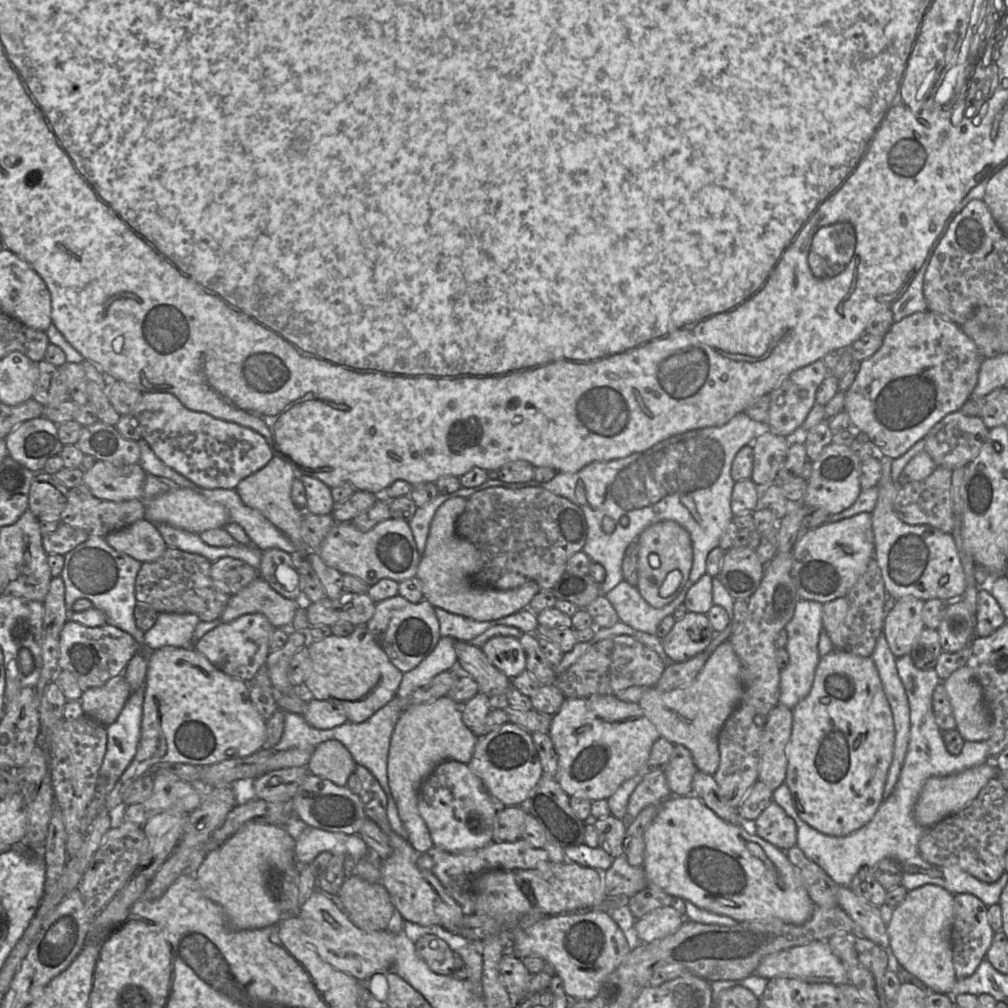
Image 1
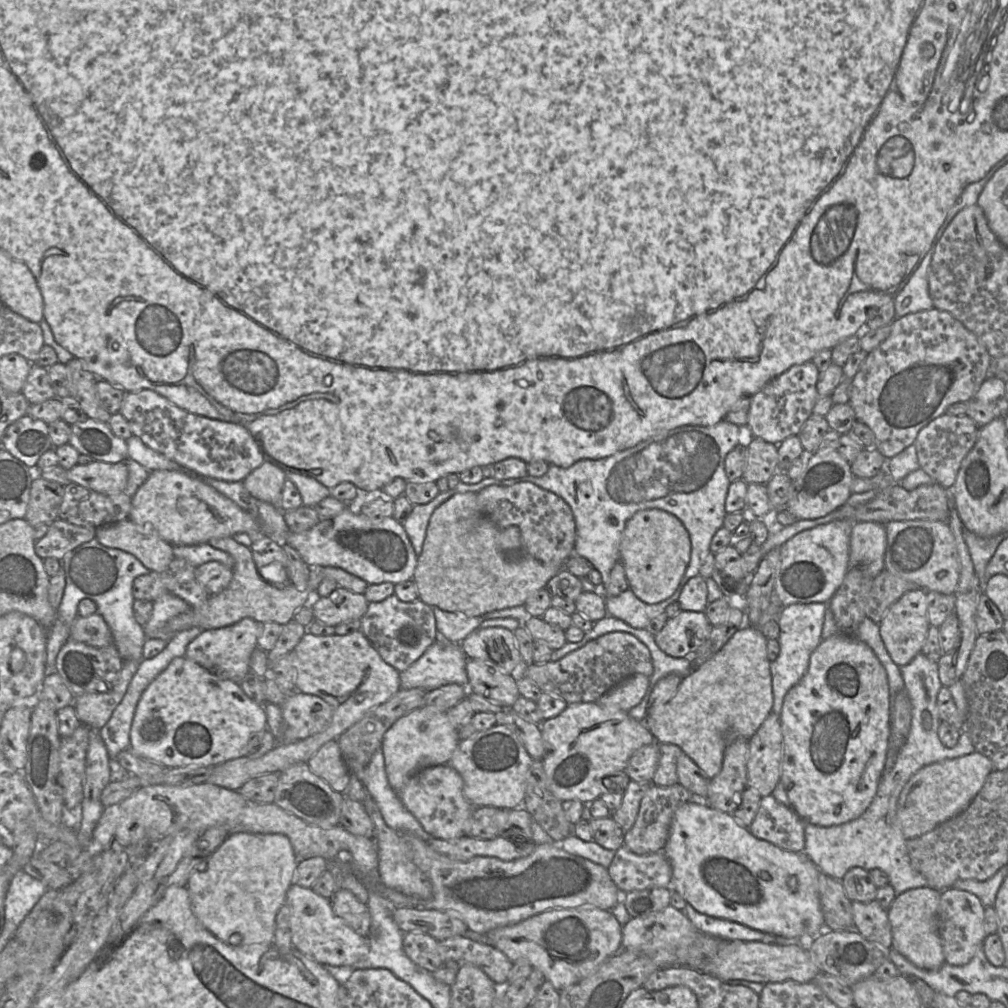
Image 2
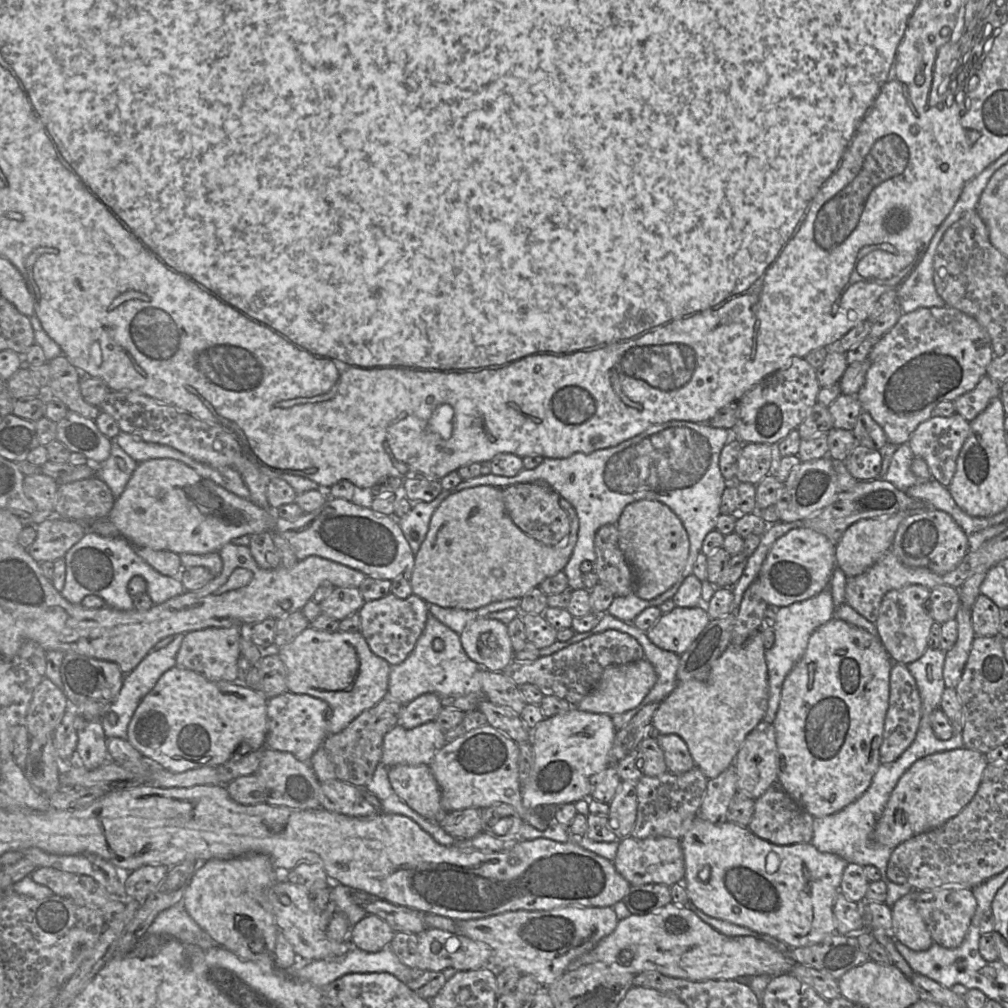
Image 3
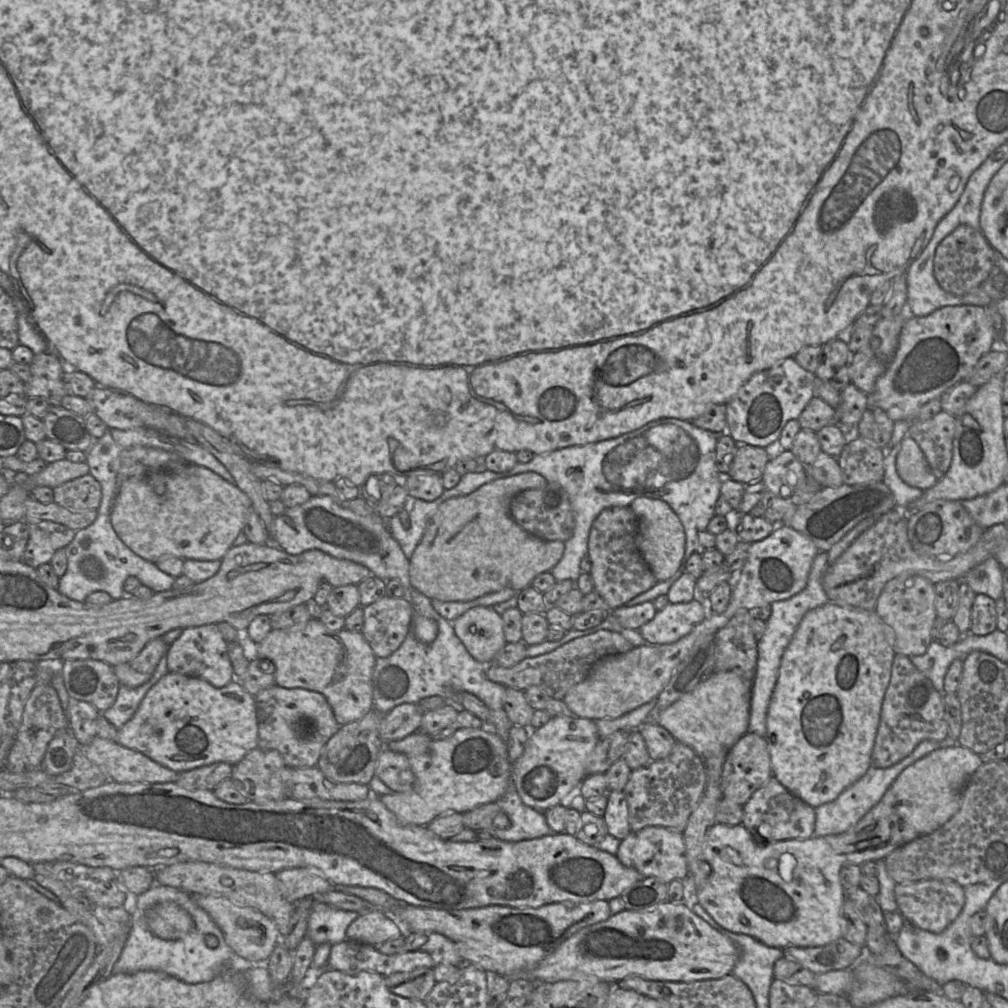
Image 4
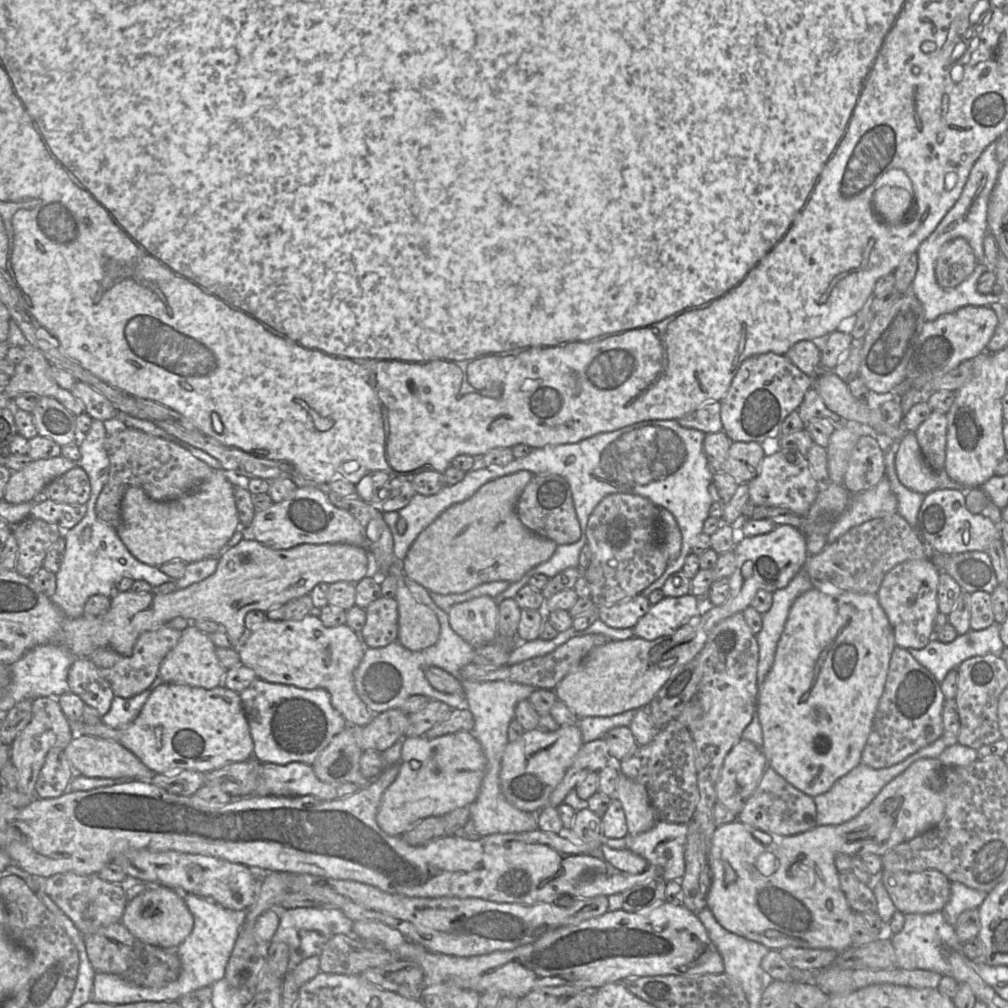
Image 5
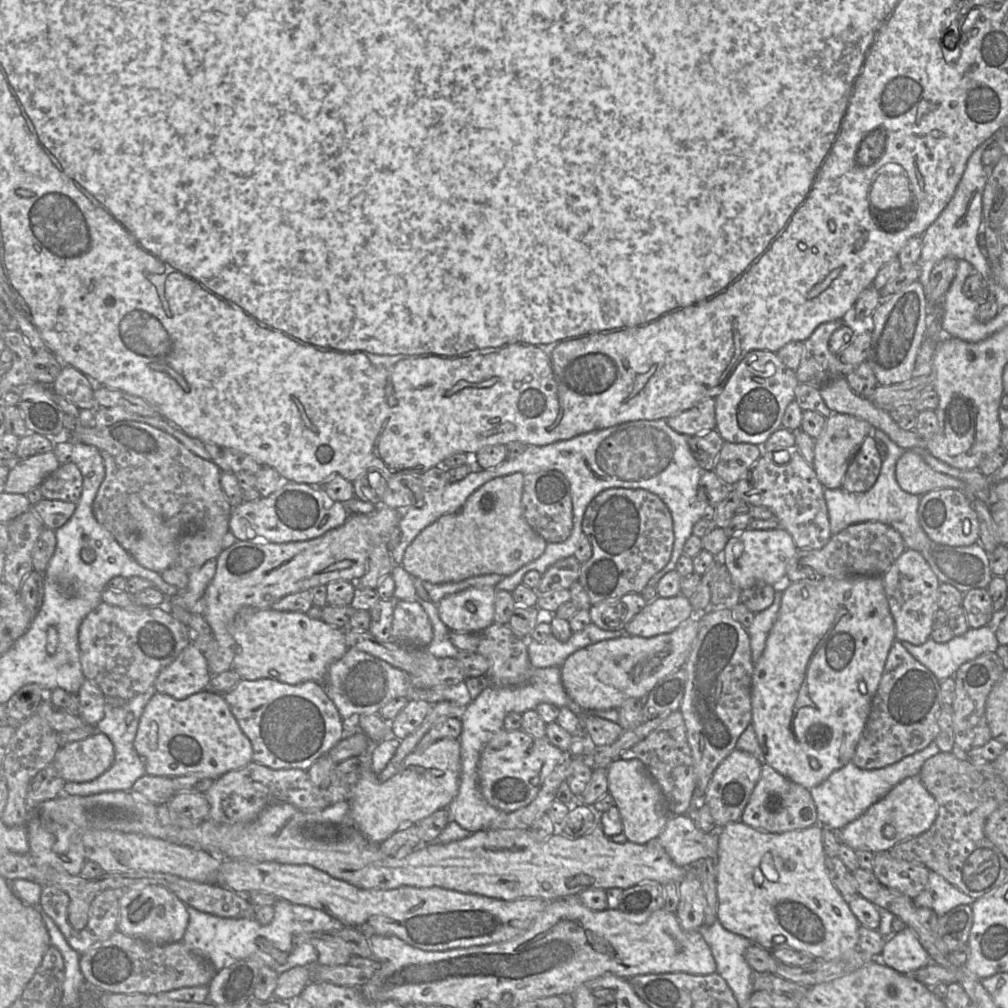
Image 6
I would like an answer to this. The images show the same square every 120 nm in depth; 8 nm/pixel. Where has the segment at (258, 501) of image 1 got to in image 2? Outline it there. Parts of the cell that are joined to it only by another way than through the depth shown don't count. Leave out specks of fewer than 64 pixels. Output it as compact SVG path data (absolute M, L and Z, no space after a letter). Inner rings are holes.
M263 462L242 482L252 497L270 503L280 509L285 480L286 474L284 470L270 462Z

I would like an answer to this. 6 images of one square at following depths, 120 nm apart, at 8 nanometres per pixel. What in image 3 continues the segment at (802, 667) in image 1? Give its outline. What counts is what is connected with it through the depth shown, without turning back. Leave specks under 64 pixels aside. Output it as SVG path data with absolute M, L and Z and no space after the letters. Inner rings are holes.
M829 586L816 596L779 608L773 629L775 642L772 648L765 650L768 670L768 708L764 722L773 723L778 711L782 686L786 676L803 657L813 632L834 617L834 605Z

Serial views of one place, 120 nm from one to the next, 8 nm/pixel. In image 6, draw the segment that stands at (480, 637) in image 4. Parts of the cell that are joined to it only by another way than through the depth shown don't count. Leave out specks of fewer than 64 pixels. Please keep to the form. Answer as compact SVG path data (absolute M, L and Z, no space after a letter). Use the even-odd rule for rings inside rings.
M494 587L468 588L442 598L437 606L450 631L477 632L494 623Z

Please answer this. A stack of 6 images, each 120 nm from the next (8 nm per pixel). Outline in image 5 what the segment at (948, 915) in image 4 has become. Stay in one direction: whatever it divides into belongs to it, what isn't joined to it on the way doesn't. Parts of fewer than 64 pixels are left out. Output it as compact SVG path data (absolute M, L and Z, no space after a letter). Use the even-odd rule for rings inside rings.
M927 869L921 872L890 872L882 870L880 877L896 909L905 915L939 911L950 898L951 881L936 869Z

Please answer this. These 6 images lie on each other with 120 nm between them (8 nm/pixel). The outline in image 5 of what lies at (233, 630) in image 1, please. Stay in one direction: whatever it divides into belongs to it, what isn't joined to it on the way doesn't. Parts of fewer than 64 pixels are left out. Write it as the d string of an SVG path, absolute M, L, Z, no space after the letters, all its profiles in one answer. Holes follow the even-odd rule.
M190 624L183 631L176 646L169 651L159 668L163 682L178 683L211 689L222 685L226 669L221 665L216 646L208 634Z

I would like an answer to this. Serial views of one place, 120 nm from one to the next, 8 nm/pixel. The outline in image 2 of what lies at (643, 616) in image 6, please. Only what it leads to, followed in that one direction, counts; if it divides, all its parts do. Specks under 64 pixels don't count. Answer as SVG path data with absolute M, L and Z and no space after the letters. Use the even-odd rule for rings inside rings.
M681 610L676 616L668 618L665 626L654 637L663 652L684 658L707 640L712 627L704 612Z

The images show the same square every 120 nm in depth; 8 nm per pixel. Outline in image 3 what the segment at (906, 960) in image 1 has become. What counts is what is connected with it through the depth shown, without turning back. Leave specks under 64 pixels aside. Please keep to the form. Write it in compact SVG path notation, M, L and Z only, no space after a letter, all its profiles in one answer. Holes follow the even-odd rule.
M912 890L899 898L892 909L891 934L895 940L902 942L914 951L924 951L933 944L932 936L916 905Z

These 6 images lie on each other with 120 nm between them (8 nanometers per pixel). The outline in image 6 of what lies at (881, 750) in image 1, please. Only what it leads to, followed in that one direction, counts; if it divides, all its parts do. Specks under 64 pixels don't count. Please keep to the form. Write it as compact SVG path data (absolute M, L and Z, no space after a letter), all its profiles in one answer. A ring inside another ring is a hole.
M881 576L854 577L837 580L830 577L792 582L783 592L777 619L770 630L764 651L754 665L751 705L752 726L764 754L764 763L792 782L810 790L841 769L855 755L857 744L867 722L872 700L877 692L884 666L895 637L895 623L890 612Z

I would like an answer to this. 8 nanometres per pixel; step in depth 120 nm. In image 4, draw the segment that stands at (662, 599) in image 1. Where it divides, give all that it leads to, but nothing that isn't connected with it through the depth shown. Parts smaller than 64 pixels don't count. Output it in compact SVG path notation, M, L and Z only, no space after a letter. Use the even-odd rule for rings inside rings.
M636 498L629 505L638 520L635 544L658 582L671 578L679 569L685 553L686 535L676 513L663 500Z

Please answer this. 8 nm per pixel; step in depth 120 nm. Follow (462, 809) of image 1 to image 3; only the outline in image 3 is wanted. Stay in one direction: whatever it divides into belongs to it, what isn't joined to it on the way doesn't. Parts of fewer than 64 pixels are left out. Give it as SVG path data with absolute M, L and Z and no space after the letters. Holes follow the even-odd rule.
M397 765L388 768L388 779L398 797L427 820L439 823L445 814L441 807L441 792L429 765Z

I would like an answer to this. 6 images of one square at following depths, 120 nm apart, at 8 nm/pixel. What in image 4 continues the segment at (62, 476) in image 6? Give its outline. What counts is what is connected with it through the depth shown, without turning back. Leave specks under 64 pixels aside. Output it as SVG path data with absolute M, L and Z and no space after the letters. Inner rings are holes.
M89 473L53 488L54 503L79 512L98 509L102 500L100 483Z

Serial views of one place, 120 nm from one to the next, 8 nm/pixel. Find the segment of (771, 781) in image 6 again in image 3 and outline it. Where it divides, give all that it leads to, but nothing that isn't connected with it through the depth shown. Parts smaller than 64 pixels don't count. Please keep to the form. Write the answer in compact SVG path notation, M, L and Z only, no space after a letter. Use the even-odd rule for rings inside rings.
M774 785L755 800L754 814L747 828L759 838L776 845L811 843L813 837L813 819L782 789Z

